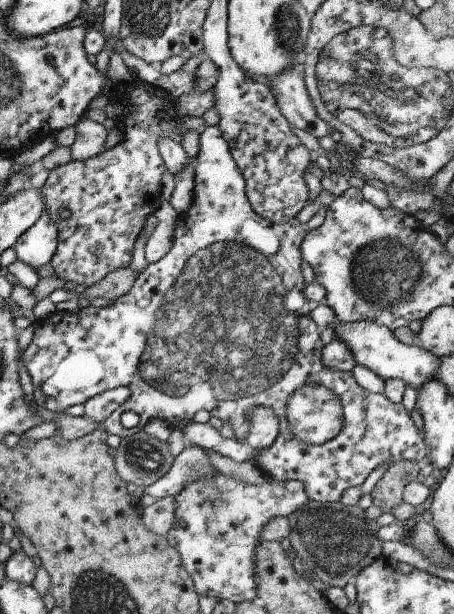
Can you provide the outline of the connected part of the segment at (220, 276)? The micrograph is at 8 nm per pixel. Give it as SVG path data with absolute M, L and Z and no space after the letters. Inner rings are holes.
M205 126L204 130L198 135L198 154L196 155L192 166L194 168L194 186L192 191L191 205L187 211L177 214L173 228L173 237L169 251L155 263L147 264L136 275L131 289L121 297L115 298L113 302L105 307L86 306L82 307L77 313L70 312L52 312L42 320L39 319L34 323L33 336L27 348L21 351L21 359L25 369L33 384L38 384L46 398L56 399L57 409L62 411L78 403L85 403L90 397L100 394L101 392L123 386L129 390L128 398L117 408L105 421L105 430L109 434L115 434L122 438L137 432L150 419L162 419L169 423L169 426L175 427L177 423L184 423L191 420L194 413L200 409L209 412L210 417L217 417L223 423L227 423L233 429L233 438L237 441L245 439L248 432L248 421L246 413L252 410L253 406L265 406L271 408L278 417L278 434L274 442L265 449L257 450L254 453L253 461L265 473L269 479L277 483L288 482L289 480L299 480L304 487L305 495L313 502L328 503L329 501L338 501L341 493L347 487L361 485L365 477L379 463L392 459L396 461L410 461L422 464L424 462L427 449L424 441L420 436L419 429L412 422L405 409L399 404L394 404L387 399L384 394L374 394L366 389L359 387L353 376L349 372L341 370L330 370L320 363L320 351L323 347L319 341L320 329L315 325L309 316L313 304L306 300L302 294L305 285L300 273L300 243L304 240L306 228L295 217L287 220L285 223L273 223L268 219L262 218L254 213L250 208L244 192L244 179L238 170L237 164L233 161L227 142L222 138L221 132L217 126ZM306 384L321 385L332 391L337 396L340 408L342 409L342 426L335 438L325 441L321 445L313 445L300 442L293 434L290 433L286 417L286 399L300 387ZM124 411L133 411L138 415L138 423L134 428L123 428L119 422L119 417Z

